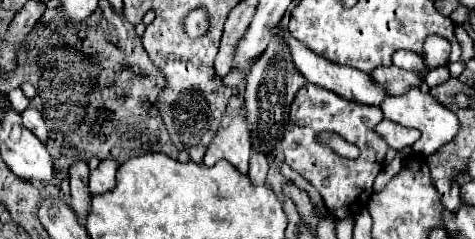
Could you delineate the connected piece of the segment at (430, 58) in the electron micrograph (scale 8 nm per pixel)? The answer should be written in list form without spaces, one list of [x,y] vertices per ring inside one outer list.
[[[430,36],[424,44],[424,60],[428,68],[436,68],[436,66],[446,66],[448,64],[448,56],[450,56],[450,44],[446,38],[442,36]]]

